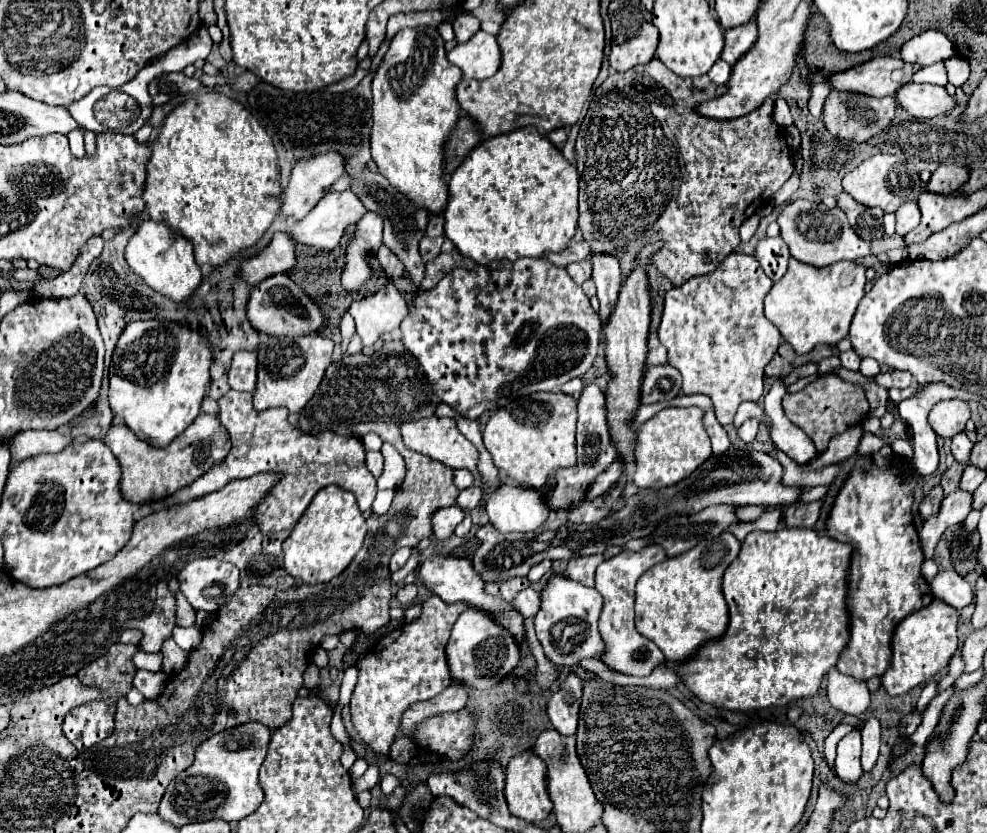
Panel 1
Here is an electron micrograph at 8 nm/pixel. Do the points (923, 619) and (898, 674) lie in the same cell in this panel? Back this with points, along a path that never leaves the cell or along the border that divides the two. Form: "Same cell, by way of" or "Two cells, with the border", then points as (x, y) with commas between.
Same cell, by way of (912, 638), (896, 653)

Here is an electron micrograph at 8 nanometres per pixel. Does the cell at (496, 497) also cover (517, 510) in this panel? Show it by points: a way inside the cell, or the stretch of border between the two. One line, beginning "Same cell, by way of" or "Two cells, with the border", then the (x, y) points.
Same cell, by way of (517, 504)

